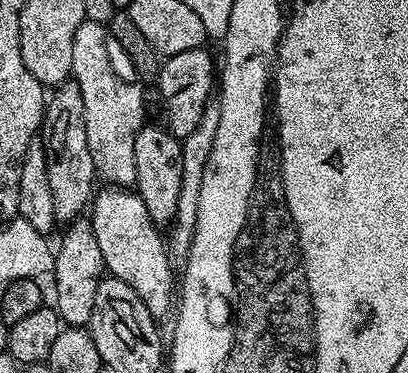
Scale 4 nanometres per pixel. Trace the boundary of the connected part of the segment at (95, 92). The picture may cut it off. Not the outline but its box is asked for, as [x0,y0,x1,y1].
[71,19,145,187]

